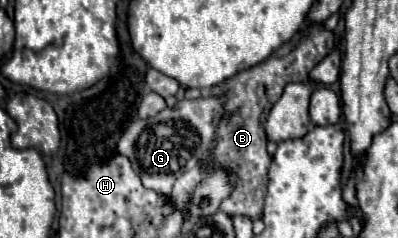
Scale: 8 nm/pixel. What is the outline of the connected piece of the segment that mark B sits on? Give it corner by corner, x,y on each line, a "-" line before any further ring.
316,27
296,51
284,53
284,55
272,55
264,63
240,71
238,75
226,79
222,85
216,85
210,89
210,95
214,97
226,97
224,103
224,115
216,127
214,141
216,147
212,155
204,161
204,165
214,167
214,169
226,169
236,175
234,189
220,203
220,211
226,215
244,215
250,219
258,219
262,215
264,207
264,197
266,197
266,185
268,185
268,165
270,165
270,155
266,151
266,135
264,135
264,119
268,117
270,107
280,99
284,87
290,81
306,81
308,73
312,71
314,65
318,65
330,51
334,49
334,35
326,27

